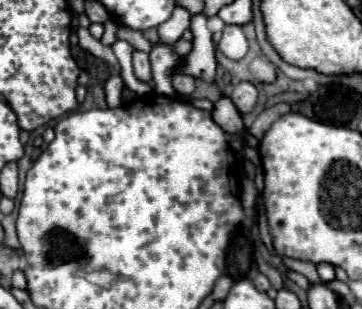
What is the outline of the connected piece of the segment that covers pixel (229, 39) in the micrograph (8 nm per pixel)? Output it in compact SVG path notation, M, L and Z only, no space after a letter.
M226 25L222 39L218 43L218 49L228 57L228 59L242 59L248 53L248 41L244 37L244 31L240 25Z

